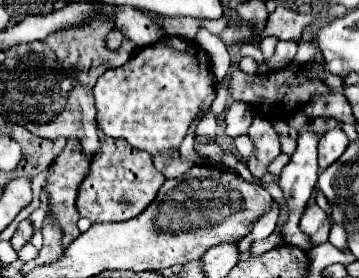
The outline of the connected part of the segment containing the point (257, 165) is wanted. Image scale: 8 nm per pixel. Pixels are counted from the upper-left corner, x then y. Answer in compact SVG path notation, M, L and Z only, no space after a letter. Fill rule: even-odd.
M257 116L249 128L253 140L253 154L247 160L247 166L253 176L261 178L267 172L267 166L281 154L279 136L275 134L271 122L263 116Z

